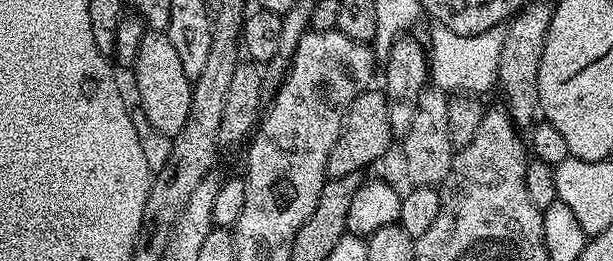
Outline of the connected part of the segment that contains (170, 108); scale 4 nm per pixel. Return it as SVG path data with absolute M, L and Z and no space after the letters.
M146 31L144 42L140 42L140 54L132 66L134 88L138 91L137 107L144 110L148 122L160 130L160 134L174 137L188 119L188 110L192 102L190 93L192 81L184 74L184 65L176 54L176 46L167 38L165 32Z

